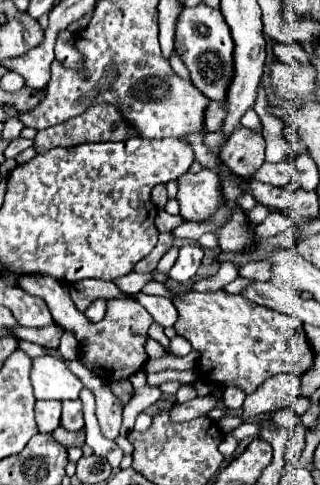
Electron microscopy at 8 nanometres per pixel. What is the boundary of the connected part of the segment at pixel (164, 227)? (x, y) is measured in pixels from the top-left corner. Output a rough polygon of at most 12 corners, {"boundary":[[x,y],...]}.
{"boundary":[[159,210],[155,225],[159,233],[171,233],[187,219]]}

